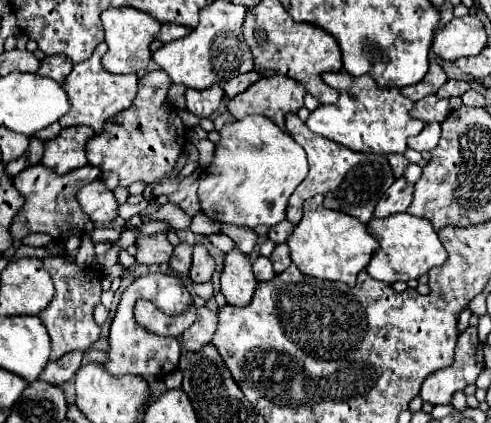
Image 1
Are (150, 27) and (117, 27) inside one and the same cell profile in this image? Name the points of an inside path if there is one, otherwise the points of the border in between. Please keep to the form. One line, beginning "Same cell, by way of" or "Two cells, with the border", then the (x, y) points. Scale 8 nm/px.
Same cell, by way of (135, 18)

